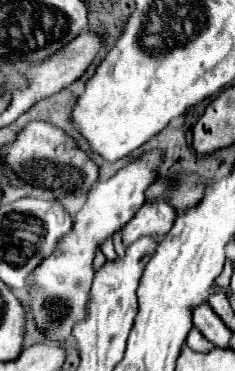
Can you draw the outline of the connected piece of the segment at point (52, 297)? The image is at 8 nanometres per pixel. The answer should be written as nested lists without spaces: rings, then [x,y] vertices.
[[[148,151],[140,159],[122,167],[114,177],[92,185],[84,207],[72,219],[70,233],[66,233],[58,241],[54,253],[46,257],[30,273],[30,283],[28,283],[28,293],[32,299],[30,313],[34,317],[36,327],[42,331],[46,339],[56,343],[68,341],[72,327],[84,319],[90,301],[90,285],[94,277],[94,267],[92,267],[94,255],[100,249],[100,245],[114,233],[118,233],[144,205],[144,191],[148,189],[152,179],[156,179],[160,161],[162,157],[158,151]]]

